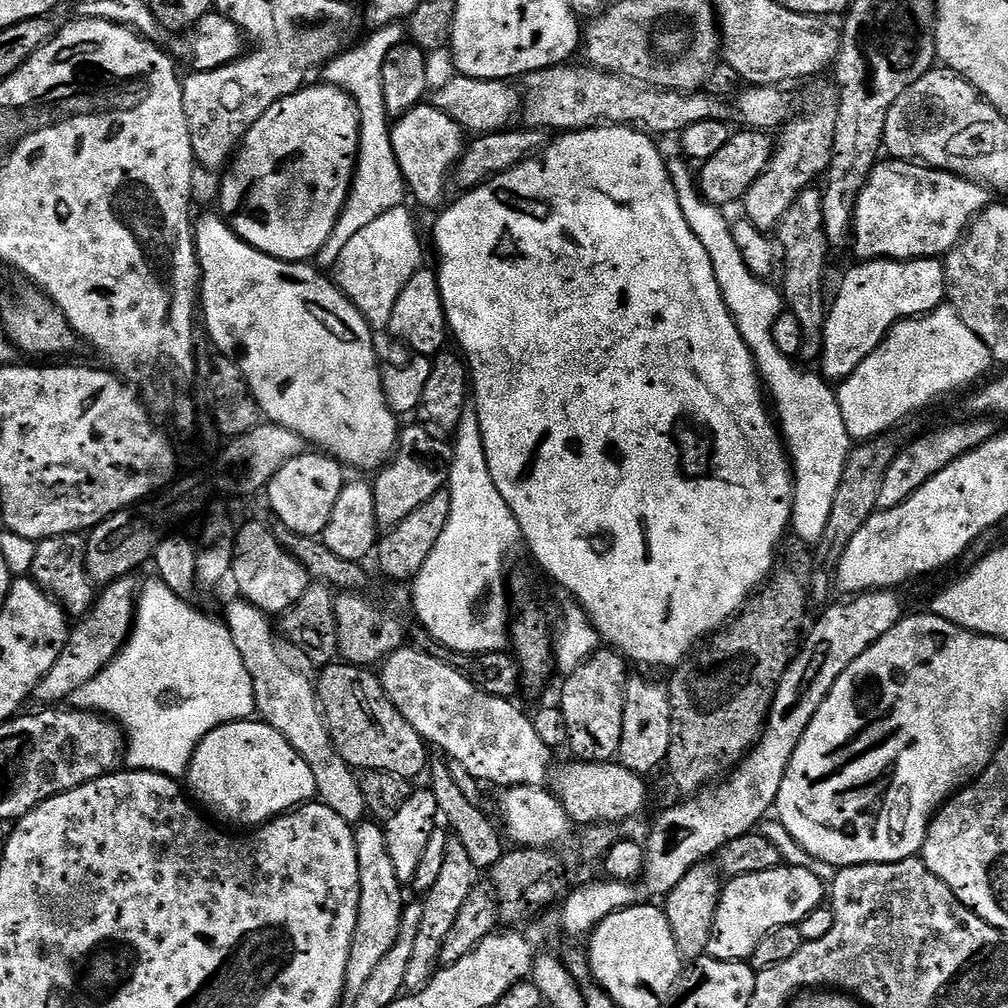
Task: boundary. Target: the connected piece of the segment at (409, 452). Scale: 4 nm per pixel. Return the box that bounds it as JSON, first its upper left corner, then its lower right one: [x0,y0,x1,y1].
[371,422,450,530]

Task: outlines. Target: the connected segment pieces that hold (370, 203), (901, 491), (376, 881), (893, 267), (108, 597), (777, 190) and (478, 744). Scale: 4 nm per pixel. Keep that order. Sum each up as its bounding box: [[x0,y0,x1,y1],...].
[[314,128,406,269],[877,418,994,509],[346,818,406,986],[822,259,946,382],[34,578,138,706],[743,82,840,234],[378,646,553,790]]

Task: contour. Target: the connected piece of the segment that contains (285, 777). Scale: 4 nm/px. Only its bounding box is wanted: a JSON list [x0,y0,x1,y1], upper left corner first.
[187,718,316,826]

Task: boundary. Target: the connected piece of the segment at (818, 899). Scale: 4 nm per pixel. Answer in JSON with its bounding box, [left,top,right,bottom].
[707,868,826,961]

